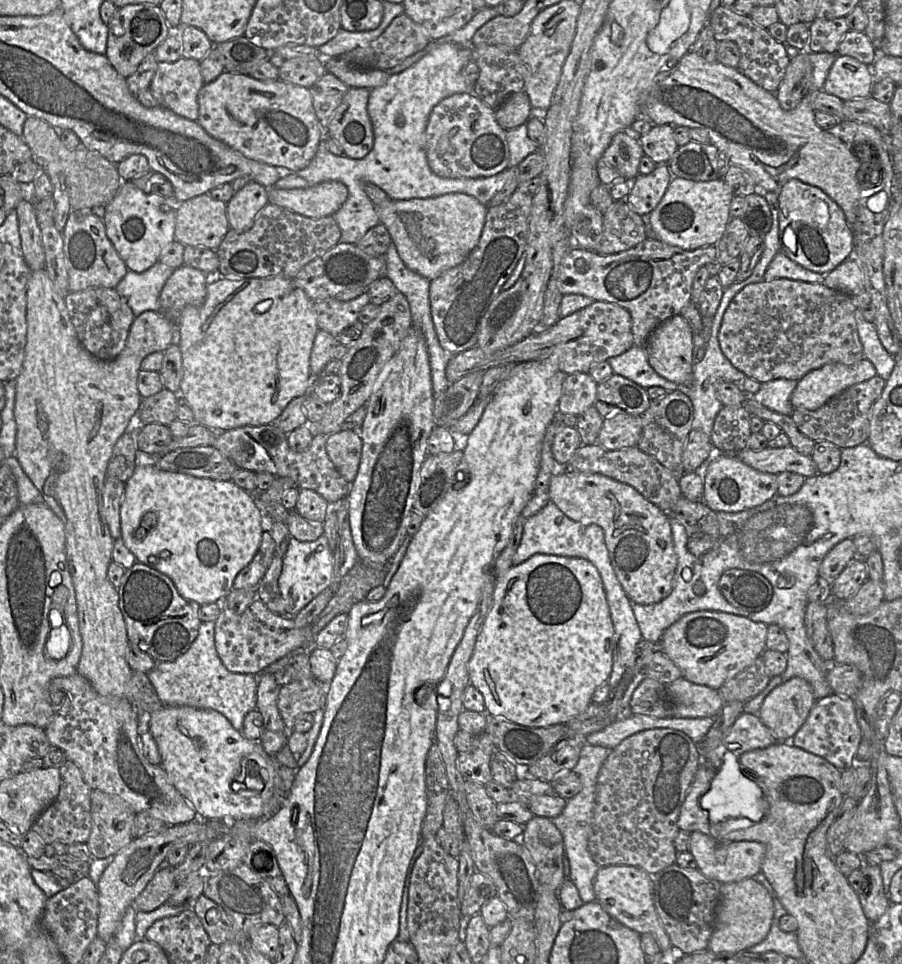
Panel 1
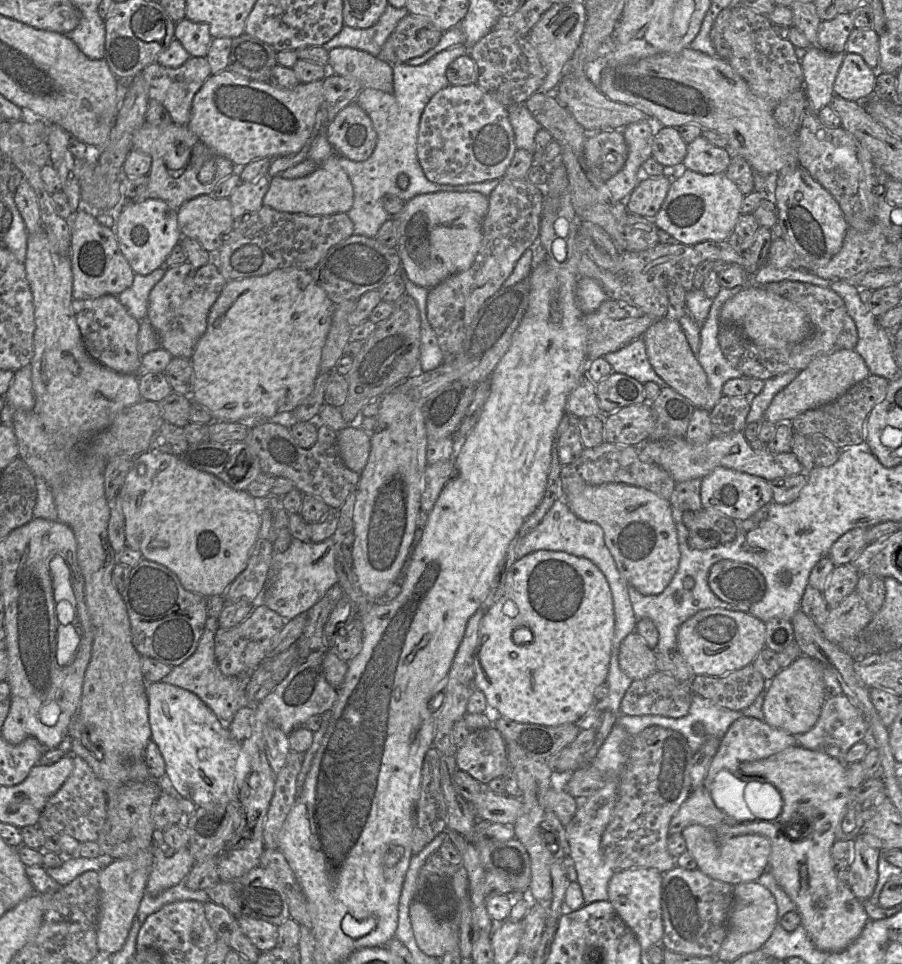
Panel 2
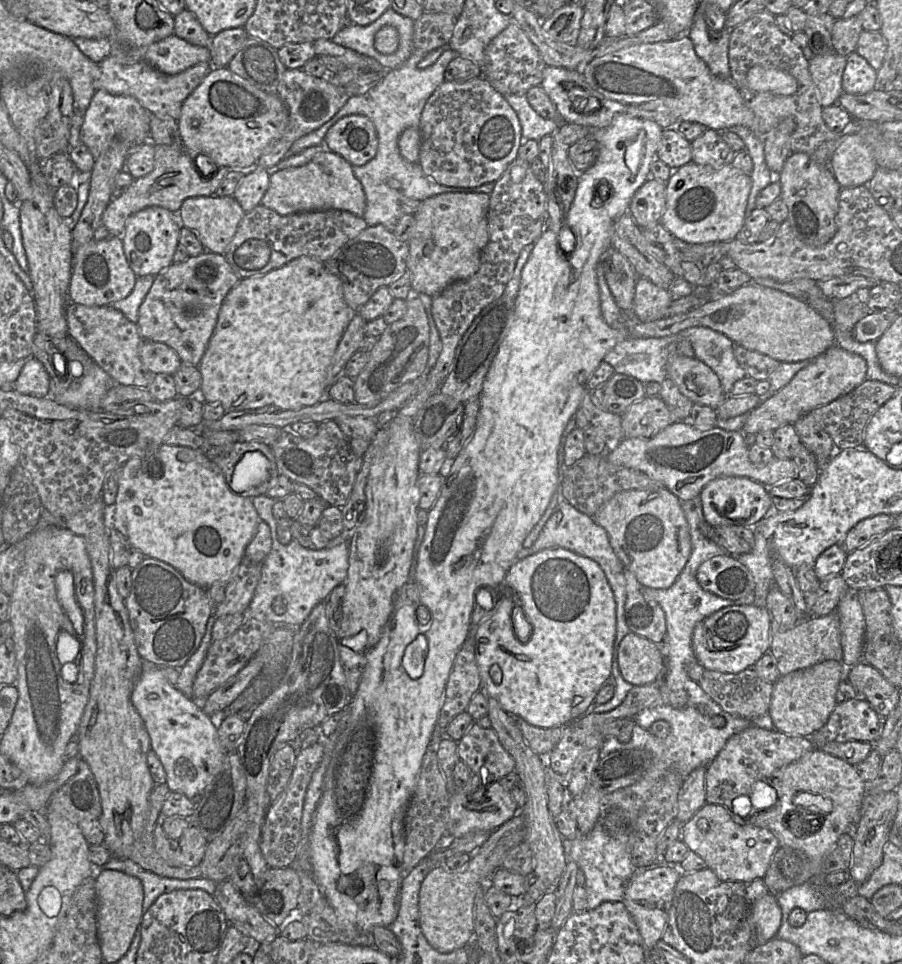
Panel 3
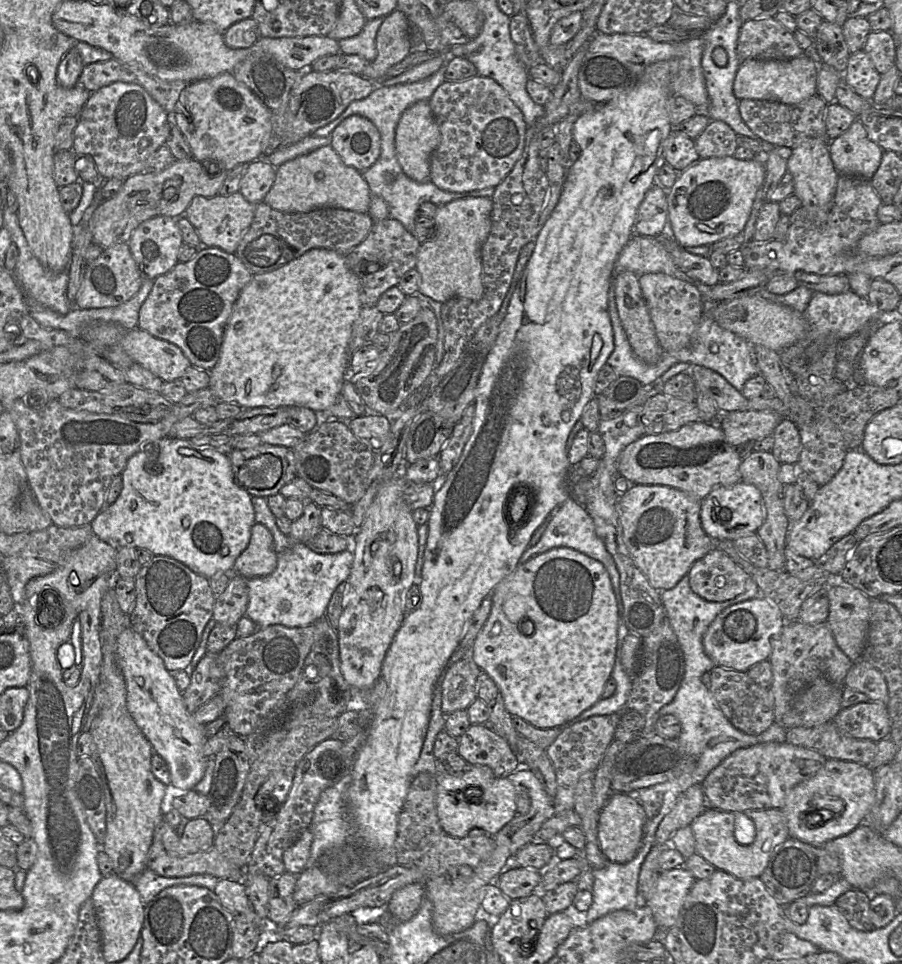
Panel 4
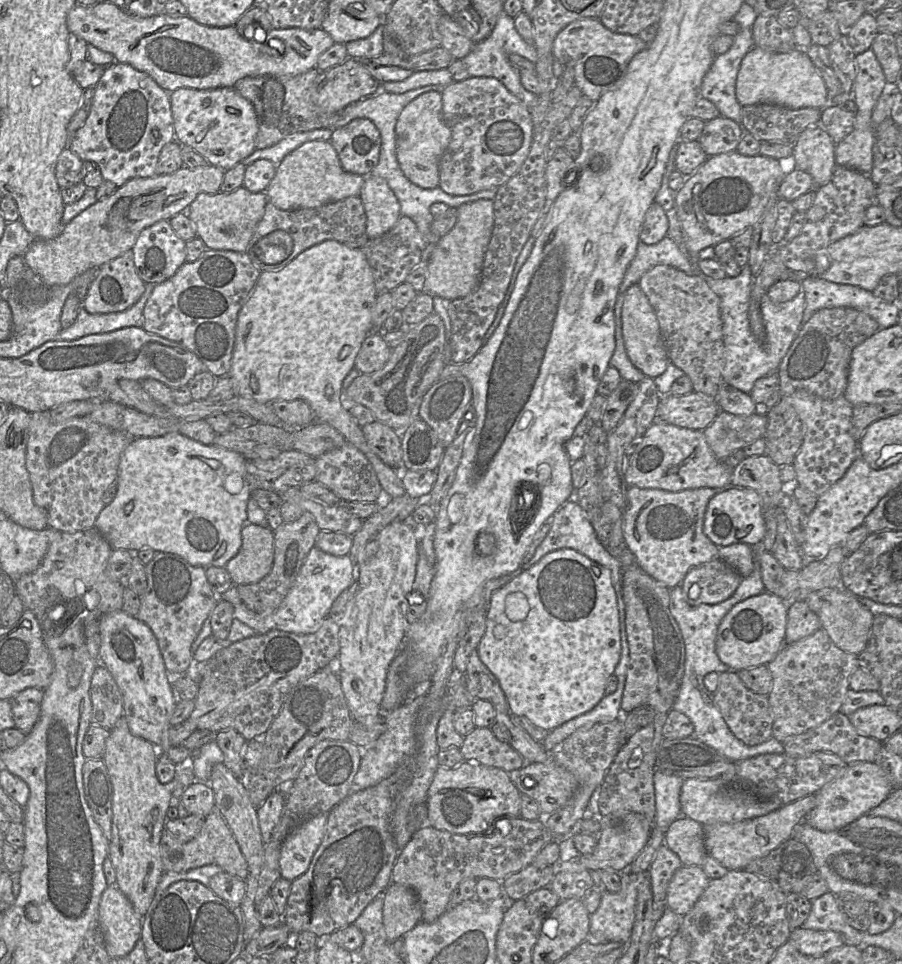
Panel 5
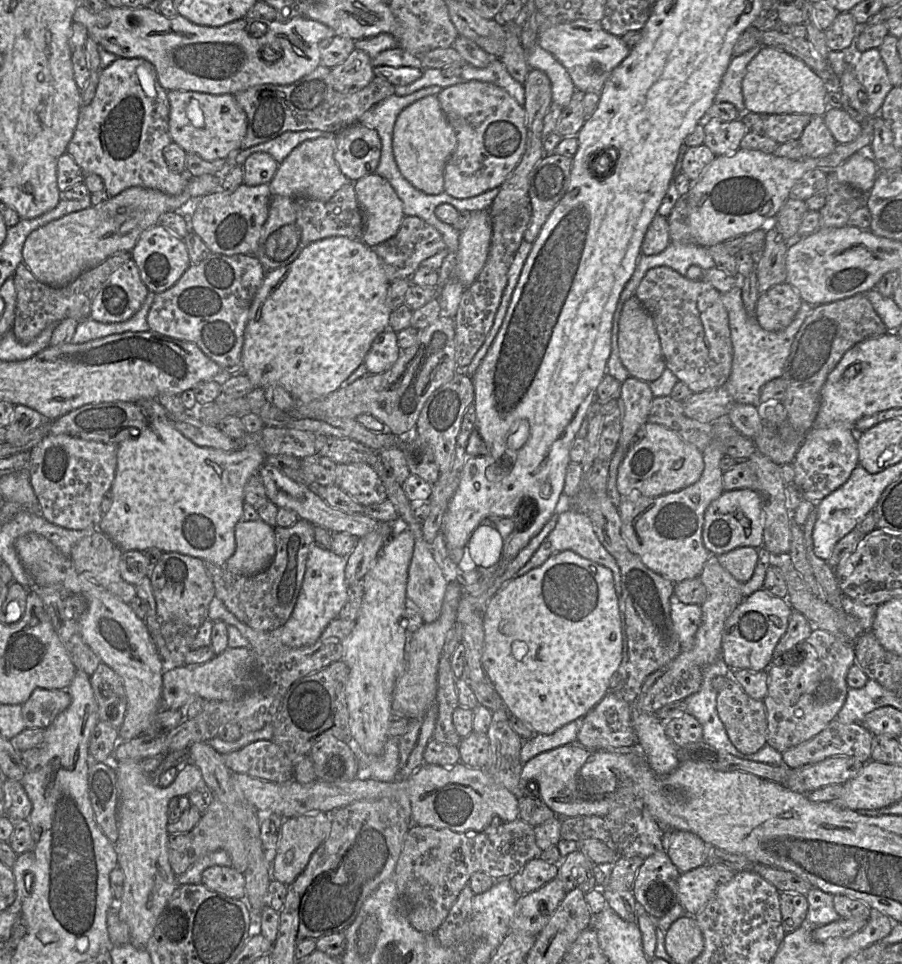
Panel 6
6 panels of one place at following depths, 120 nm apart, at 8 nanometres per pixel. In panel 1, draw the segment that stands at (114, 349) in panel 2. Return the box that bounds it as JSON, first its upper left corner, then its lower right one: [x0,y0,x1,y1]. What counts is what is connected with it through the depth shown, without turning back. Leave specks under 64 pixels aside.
[65,287,135,360]

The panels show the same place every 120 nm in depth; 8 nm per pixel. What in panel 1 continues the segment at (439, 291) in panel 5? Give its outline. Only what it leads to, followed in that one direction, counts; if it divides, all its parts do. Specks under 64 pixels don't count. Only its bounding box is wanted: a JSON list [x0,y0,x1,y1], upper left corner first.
[375,193,488,281]

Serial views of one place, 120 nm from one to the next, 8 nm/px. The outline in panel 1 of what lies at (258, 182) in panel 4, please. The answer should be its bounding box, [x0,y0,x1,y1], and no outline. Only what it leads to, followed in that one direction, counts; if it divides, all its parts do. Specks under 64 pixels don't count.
[227,181,268,232]

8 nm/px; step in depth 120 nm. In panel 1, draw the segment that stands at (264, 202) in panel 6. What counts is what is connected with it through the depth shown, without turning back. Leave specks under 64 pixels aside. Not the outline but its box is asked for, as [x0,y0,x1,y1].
[175,194,230,250]

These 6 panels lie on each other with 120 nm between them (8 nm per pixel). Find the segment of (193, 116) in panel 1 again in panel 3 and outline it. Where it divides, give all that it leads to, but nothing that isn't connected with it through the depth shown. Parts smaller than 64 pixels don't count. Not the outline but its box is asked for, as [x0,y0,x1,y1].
[96,57,213,120]

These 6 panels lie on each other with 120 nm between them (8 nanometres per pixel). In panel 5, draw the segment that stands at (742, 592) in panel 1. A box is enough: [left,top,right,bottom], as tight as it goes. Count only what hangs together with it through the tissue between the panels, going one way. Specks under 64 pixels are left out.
[680,558,742,604]

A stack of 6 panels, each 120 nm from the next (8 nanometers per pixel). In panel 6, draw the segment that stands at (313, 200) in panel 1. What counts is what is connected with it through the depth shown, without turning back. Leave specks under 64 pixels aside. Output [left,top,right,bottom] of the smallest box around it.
[268,136,352,200]

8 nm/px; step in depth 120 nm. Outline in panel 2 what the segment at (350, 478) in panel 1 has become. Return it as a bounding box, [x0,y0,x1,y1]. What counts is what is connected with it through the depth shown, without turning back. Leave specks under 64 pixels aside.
[337,426,371,473]

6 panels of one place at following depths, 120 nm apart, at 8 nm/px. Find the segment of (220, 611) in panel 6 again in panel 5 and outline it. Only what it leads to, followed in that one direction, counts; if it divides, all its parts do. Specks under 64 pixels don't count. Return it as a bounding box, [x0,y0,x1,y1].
[218,546,355,634]

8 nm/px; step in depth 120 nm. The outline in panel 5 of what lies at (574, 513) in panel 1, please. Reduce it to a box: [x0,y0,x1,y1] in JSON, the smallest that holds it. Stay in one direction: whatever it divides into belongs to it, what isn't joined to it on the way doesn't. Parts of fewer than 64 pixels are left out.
[623,489,719,589]

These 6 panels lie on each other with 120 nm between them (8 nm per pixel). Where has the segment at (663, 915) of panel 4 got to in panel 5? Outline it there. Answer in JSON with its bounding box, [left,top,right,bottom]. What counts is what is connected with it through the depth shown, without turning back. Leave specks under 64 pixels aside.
[666,865,709,916]

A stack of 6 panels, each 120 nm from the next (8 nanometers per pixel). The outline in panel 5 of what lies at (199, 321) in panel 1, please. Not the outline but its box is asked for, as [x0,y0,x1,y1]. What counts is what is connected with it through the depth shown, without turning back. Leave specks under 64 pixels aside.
[228,240,406,498]

